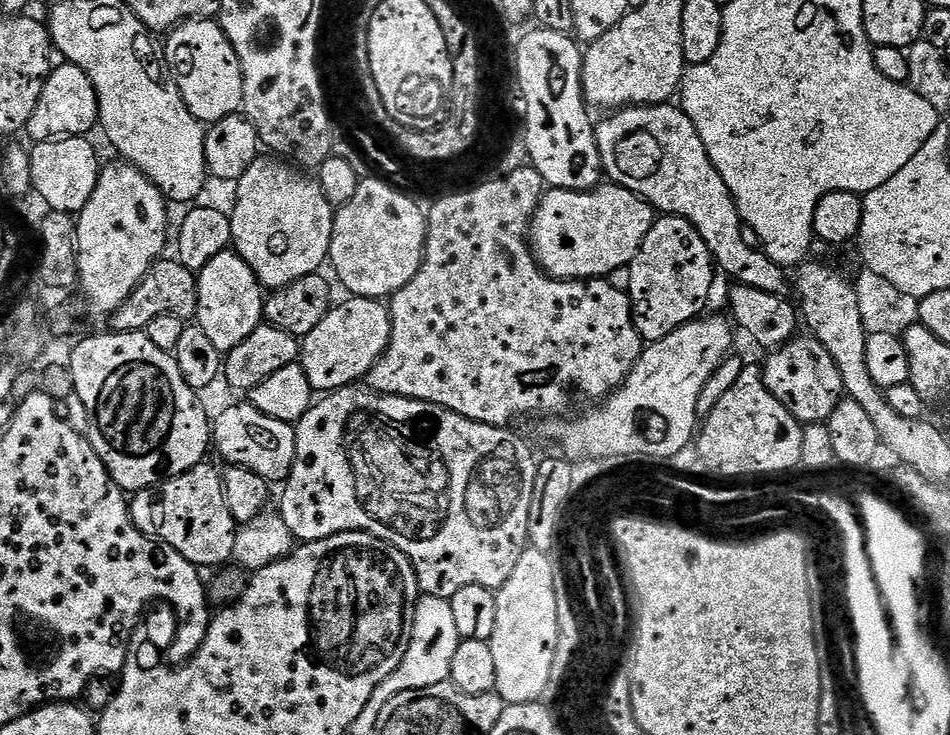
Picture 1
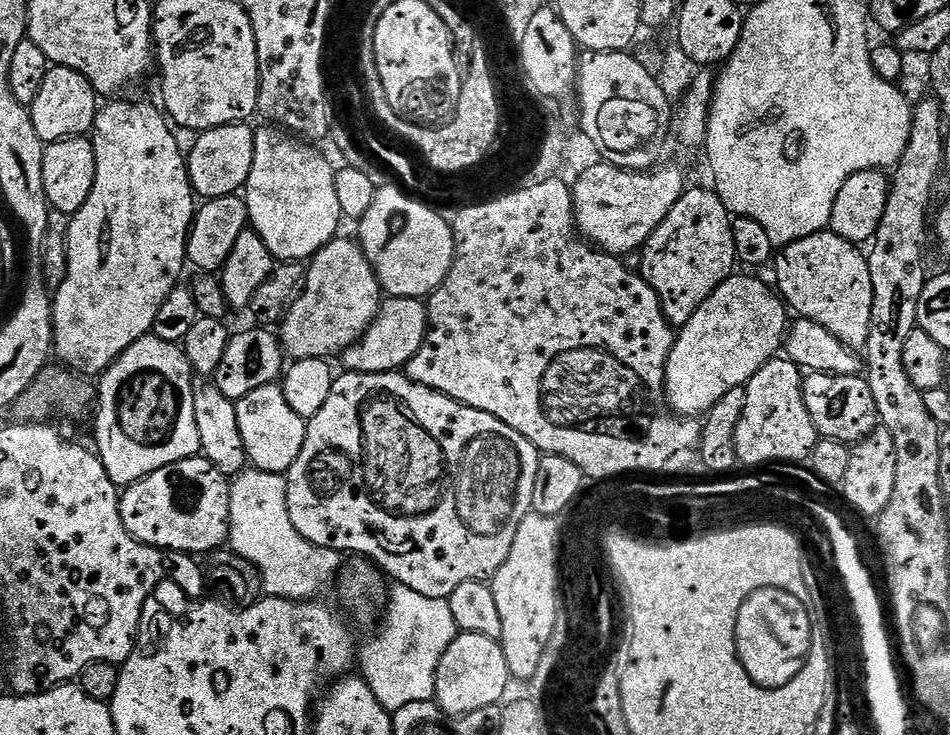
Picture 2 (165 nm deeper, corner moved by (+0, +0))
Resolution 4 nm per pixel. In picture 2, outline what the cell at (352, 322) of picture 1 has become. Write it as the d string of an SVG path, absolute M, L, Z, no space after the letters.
M392 298L381 307L374 322L362 334L357 344L352 344L342 354L344 368L349 372L378 374L403 369L418 354L428 333L428 310L420 298Z

